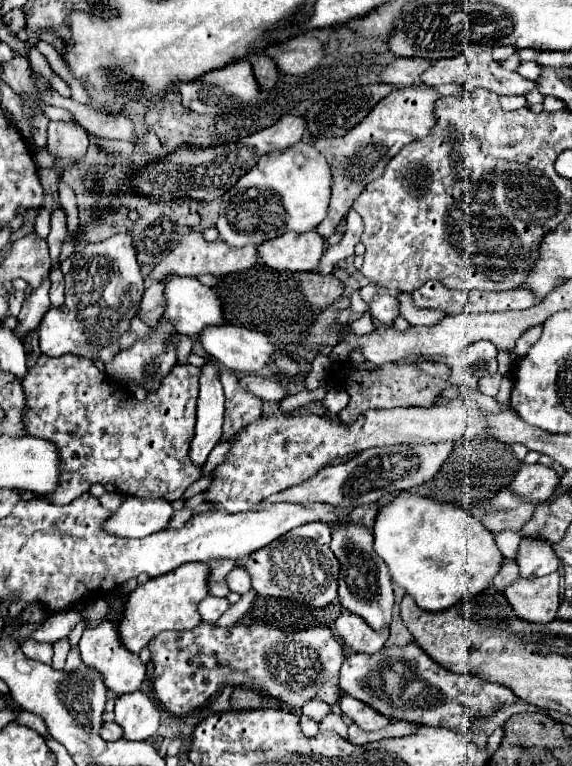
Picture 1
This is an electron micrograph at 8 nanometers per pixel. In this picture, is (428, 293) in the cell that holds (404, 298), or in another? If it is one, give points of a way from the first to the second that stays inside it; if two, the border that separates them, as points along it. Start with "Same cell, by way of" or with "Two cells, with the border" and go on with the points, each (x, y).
Two cells, with the border (410, 293), (412, 303), (417, 308), (439, 309), (443, 312), (448, 313), (448, 315)

